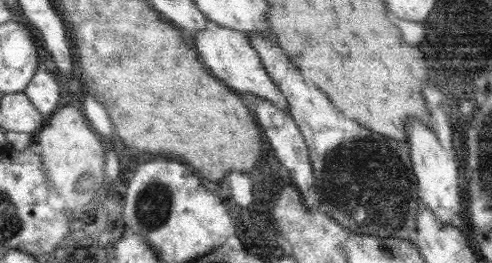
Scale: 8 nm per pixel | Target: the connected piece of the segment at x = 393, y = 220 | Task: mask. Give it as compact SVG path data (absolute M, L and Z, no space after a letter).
M249 34L246 38L253 50L257 51L267 76L287 101L288 114L293 119L306 145L314 190L319 194L319 203L315 210L327 214L339 226L355 234L379 236L379 238L399 238L412 242L415 238L415 214L423 204L415 194L415 175L411 171L411 159L409 159L407 145L375 134L359 126L354 120L343 116L327 98L327 95L319 92L313 84L309 84L309 81L303 78L298 68L295 68L295 65L286 58L283 49L271 38L261 36L261 34Z

